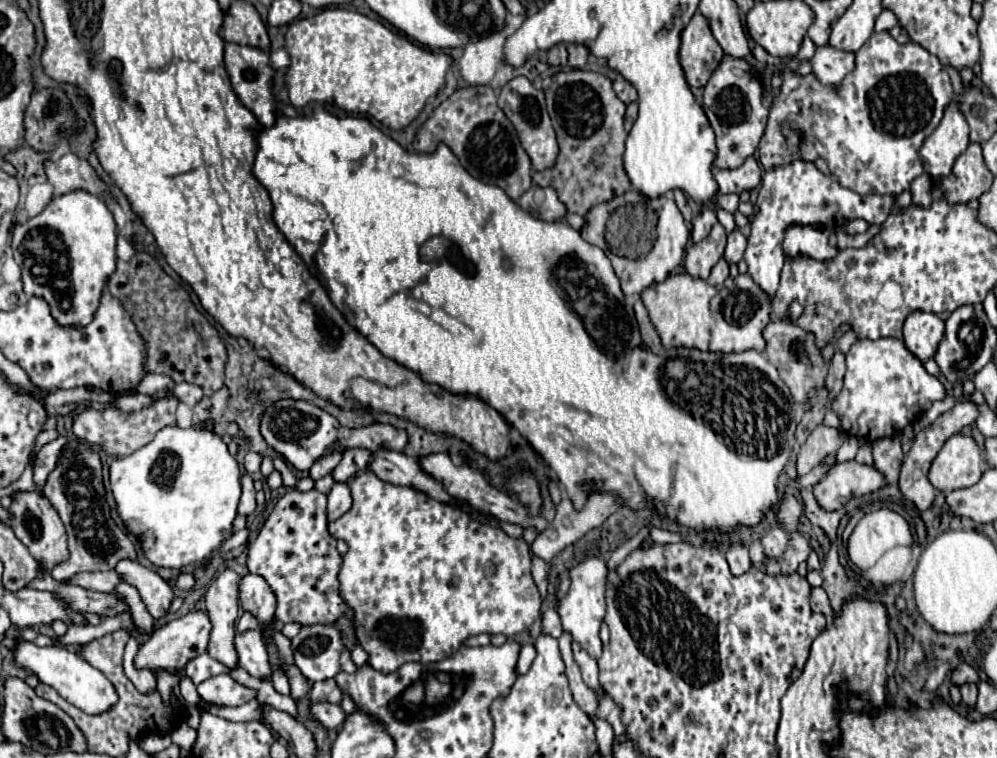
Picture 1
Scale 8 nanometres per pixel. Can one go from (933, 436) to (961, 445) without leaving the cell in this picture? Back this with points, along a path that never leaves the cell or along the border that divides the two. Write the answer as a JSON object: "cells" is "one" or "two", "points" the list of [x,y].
{"cells":"two","points":[[938,492],[937,488],[930,484],[928,472],[934,458],[936,458],[942,446],[944,446],[946,440],[954,436],[954,434],[961,433]]}

